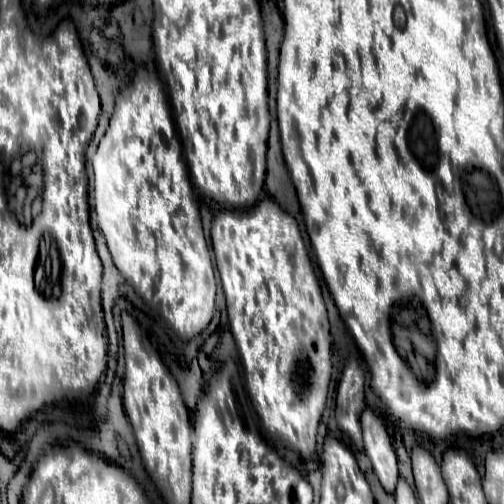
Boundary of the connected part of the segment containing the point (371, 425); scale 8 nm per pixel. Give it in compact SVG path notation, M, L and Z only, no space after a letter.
M364 409L360 415L362 423L362 435L364 435L364 451L368 459L372 461L372 469L376 477L380 479L380 485L386 493L394 493L398 475L398 459L390 441L390 435L382 423L382 419L372 411Z

